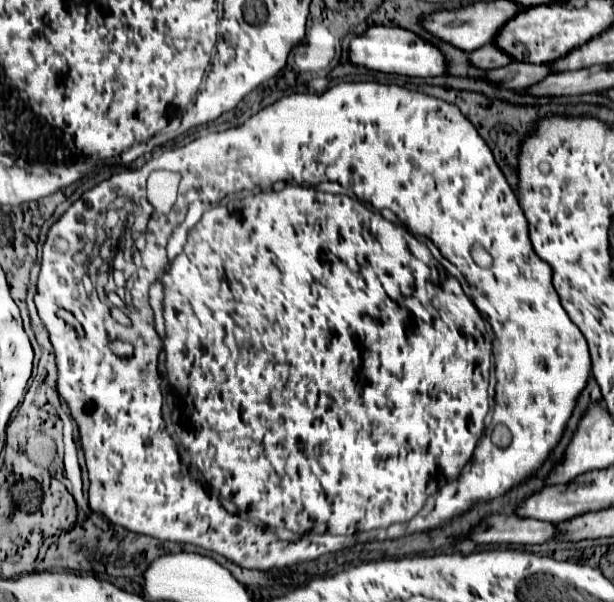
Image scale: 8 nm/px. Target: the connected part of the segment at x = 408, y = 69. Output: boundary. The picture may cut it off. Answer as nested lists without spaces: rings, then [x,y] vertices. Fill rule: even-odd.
[[[385,25],[369,27],[361,37],[351,41],[349,59],[355,65],[407,77],[437,77],[447,73],[447,59],[443,51],[433,43],[421,39],[417,33],[407,31],[403,27],[385,27]]]

